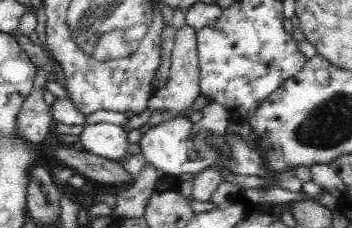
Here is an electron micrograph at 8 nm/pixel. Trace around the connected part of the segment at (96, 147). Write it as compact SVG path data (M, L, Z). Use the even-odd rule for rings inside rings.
M115 123L86 124L79 135L77 147L88 154L119 161L126 156L130 146L127 135L122 126Z

